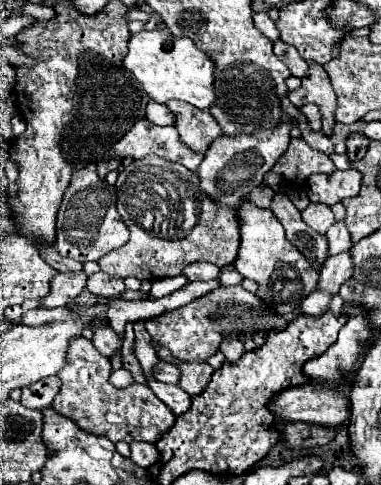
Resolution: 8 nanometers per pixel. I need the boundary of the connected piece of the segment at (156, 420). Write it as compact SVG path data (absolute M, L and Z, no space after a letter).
M78 337L70 343L66 369L58 373L62 379L60 389L60 415L74 421L80 429L92 435L104 435L110 441L148 441L156 443L168 429L174 425L176 417L170 413L158 397L154 397L152 389L140 383L132 383L126 389L116 389L110 385L108 377L112 373L110 359L102 357L98 349L84 337Z

